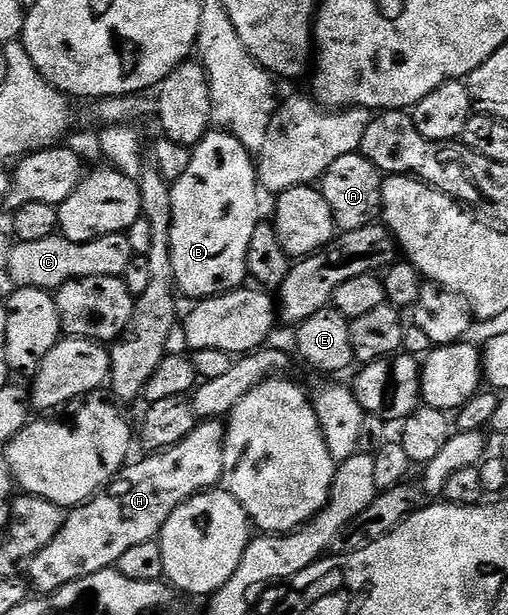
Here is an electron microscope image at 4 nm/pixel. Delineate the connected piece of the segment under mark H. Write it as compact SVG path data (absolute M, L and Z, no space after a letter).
M204 419L197 424L194 431L182 443L164 450L162 453L144 455L144 458L135 465L129 463L116 474L116 477L103 491L85 501L82 505L77 505L67 510L62 531L54 535L54 539L34 559L28 564L27 580L31 588L37 594L47 595L82 579L86 575L94 575L103 569L111 569L122 559L130 547L137 543L155 541L159 538L162 527L170 515L182 503L186 503L194 495L207 493L209 489L217 488L221 484L224 475L224 435L226 425L220 419Z

